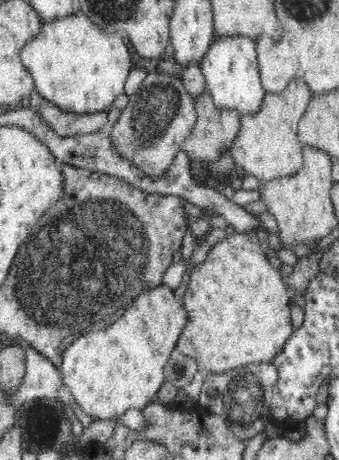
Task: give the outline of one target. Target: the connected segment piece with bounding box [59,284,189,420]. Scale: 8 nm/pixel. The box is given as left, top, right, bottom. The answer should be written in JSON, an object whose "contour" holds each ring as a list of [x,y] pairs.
{"contour":[[[162,284],[142,290],[132,305],[110,326],[98,332],[85,333],[64,350],[62,365],[59,367],[64,386],[70,389],[76,405],[94,419],[114,420],[130,409],[143,411],[153,402],[160,386],[164,384],[164,368],[188,323],[188,311],[170,287]]]}

